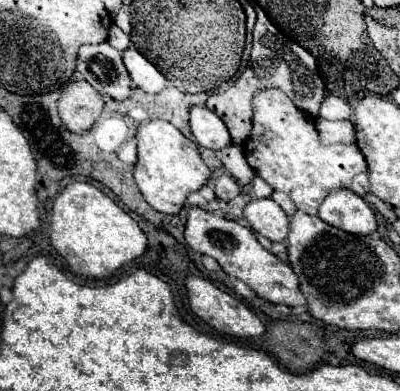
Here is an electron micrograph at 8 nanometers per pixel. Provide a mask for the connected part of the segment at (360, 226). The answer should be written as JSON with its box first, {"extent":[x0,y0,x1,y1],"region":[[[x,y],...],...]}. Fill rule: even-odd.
{"extent":[319,190,377,236],"region":[[[351,190],[331,192],[319,208],[319,218],[339,230],[361,236],[373,234],[377,228],[375,212],[371,206]]]}

